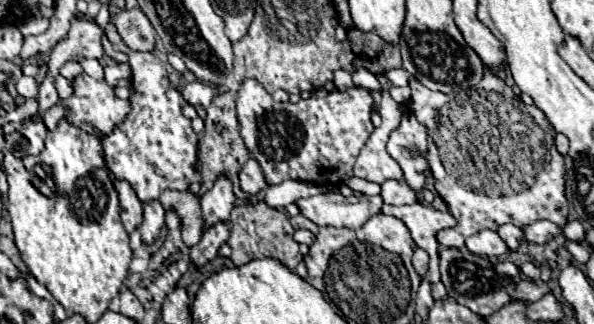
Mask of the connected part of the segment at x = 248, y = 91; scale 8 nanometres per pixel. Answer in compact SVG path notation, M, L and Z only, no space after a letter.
M244 80L238 90L236 110L240 120L240 134L250 150L250 156L260 160L264 168L264 176L268 184L280 184L284 180L302 180L312 184L326 184L326 186L340 186L348 178L354 176L352 166L356 162L358 152L374 132L374 124L370 120L370 112L374 110L374 100L368 90L364 88L350 88L350 90L334 90L322 98L306 98L298 104L290 102L274 102L272 96L264 90L258 80Z

